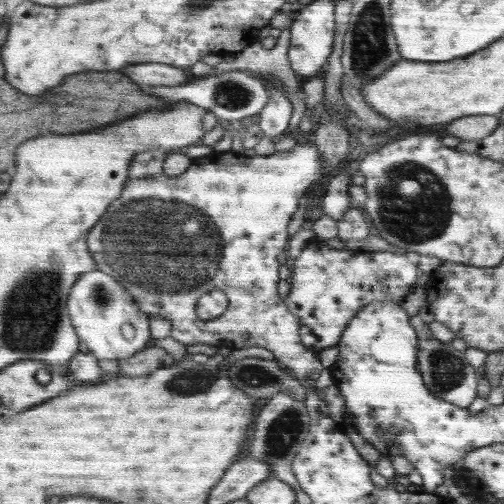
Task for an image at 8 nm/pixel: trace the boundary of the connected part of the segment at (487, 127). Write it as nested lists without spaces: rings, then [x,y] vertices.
[[[470,115],[448,123],[446,135],[459,137],[462,142],[483,139],[492,134],[499,123],[499,115]]]

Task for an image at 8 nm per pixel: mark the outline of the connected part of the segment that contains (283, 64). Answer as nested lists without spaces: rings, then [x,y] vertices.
[[[284,28],[280,37],[277,39],[276,45],[272,49],[264,49],[259,42],[256,42],[253,46],[248,46],[246,49],[241,50],[235,54],[235,59],[231,62],[222,61],[214,66],[214,74],[230,72],[234,70],[251,71],[252,74],[266,77],[266,76],[278,76],[282,83],[287,86],[287,91],[290,95],[290,102],[292,102],[292,114],[290,114],[290,122],[288,122],[289,131],[295,131],[299,128],[299,123],[302,117],[306,113],[307,107],[303,100],[300,100],[298,96],[298,89],[302,86],[305,78],[292,70],[290,62],[288,60],[288,49],[290,39],[290,28]]]

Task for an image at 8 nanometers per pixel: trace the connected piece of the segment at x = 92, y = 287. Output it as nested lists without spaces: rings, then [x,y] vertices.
[[[94,270],[80,278],[80,284],[72,288],[72,300],[68,300],[68,312],[72,312],[72,325],[80,340],[88,346],[98,360],[130,359],[150,345],[149,316],[139,308],[131,295],[113,276]]]

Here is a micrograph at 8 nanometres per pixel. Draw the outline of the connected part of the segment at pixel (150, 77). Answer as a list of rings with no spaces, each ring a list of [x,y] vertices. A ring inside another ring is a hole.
[[[136,64],[132,68],[122,70],[128,78],[136,80],[136,84],[150,84],[150,86],[176,86],[191,78],[189,71],[172,65]]]

